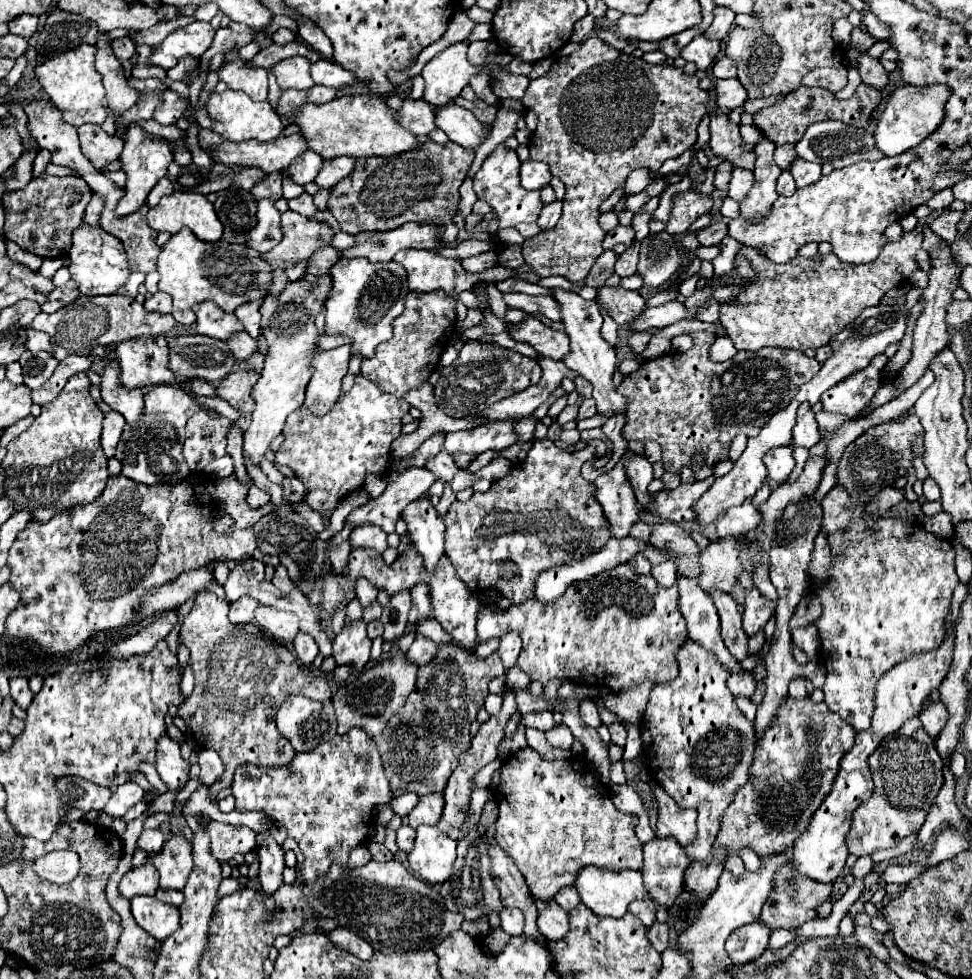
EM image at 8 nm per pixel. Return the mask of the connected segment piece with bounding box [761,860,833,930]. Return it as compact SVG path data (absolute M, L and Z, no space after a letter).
M791 860L777 870L773 882L775 882L773 890L769 894L769 900L763 906L763 912L761 912L761 920L765 924L769 924L773 930L775 928L793 930L793 928L799 928L803 922L813 920L815 910L831 896L831 890L833 890L833 884L821 884L817 880L811 880L811 878L795 872Z

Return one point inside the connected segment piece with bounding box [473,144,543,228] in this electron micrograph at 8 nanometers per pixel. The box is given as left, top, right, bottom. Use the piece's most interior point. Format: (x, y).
(497, 182)

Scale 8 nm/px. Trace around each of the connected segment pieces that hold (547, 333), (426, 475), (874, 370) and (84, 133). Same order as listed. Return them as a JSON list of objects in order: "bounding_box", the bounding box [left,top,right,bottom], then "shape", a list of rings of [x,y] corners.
[{"bounding_box":[507,316,569,360],"shape":[[[527,316],[519,324],[509,326],[507,334],[517,342],[525,342],[525,344],[533,346],[545,358],[561,360],[569,352],[567,334],[549,328],[535,316]]]},{"bounding_box":[345,466,437,534],"shape":[[[413,466],[407,472],[401,472],[393,482],[389,482],[379,498],[371,498],[367,504],[353,510],[345,524],[375,524],[391,534],[395,532],[395,522],[403,508],[423,496],[433,482],[437,482],[437,476],[433,476],[433,472]]]},{"bounding_box":[821,354,887,416],"shape":[[[879,354],[867,368],[857,370],[855,374],[845,378],[845,382],[833,386],[833,390],[827,390],[821,396],[823,408],[827,412],[837,412],[845,416],[859,416],[859,412],[871,402],[873,394],[877,392],[885,364],[887,356]]]},{"bounding_box":[79,124,123,170],"shape":[[[85,124],[79,128],[81,138],[81,150],[89,158],[89,162],[101,170],[103,166],[119,160],[123,150],[123,138],[109,136],[101,126],[97,124]]]}]

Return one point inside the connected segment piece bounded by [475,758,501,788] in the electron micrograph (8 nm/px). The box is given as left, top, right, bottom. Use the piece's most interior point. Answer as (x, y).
(484, 775)

